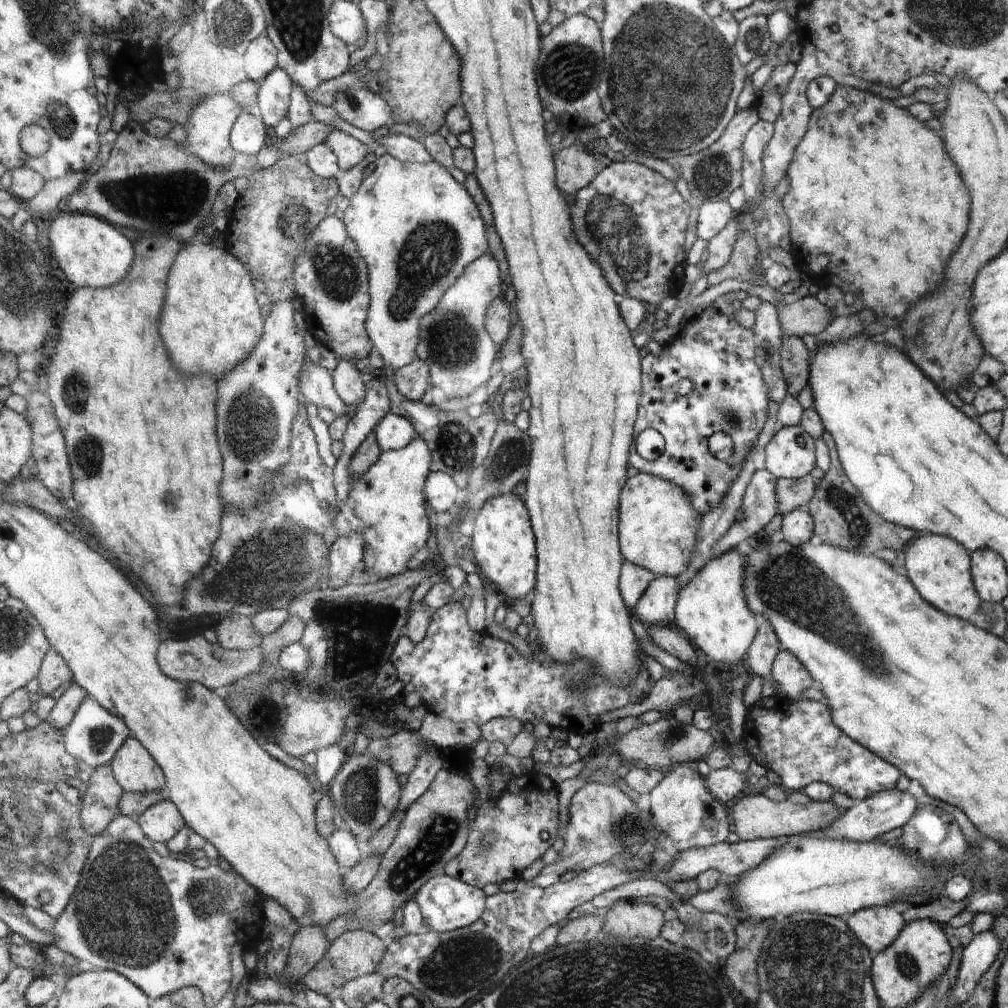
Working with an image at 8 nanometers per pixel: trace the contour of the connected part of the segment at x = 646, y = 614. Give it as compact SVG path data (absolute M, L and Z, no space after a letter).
M666 575L655 577L636 603L634 614L645 626L673 625L679 590L677 577Z

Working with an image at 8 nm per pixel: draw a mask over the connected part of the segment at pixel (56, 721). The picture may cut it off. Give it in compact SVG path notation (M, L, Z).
M75 681L57 701L46 721L50 721L59 729L67 729L75 721L76 715L88 696L89 692Z

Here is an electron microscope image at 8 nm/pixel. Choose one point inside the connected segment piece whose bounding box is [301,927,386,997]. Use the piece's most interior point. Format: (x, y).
(357, 952)

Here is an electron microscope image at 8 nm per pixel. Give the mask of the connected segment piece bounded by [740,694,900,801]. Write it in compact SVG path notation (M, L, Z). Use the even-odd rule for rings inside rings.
M778 694L762 697L748 710L740 741L753 760L777 772L782 778L782 788L788 792L802 791L810 783L826 783L859 801L880 790L894 789L900 778L899 768L852 740L835 725L825 700L794 701Z

